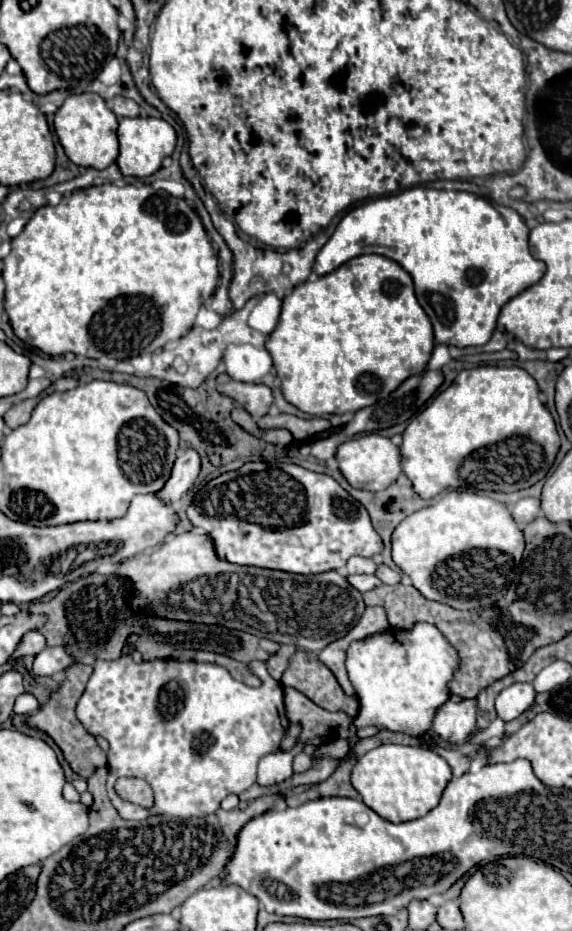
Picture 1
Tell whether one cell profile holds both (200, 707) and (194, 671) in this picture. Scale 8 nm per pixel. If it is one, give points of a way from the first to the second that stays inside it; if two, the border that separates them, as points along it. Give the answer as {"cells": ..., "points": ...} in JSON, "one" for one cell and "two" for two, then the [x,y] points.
{"cells":"one","points":[[190,688]]}

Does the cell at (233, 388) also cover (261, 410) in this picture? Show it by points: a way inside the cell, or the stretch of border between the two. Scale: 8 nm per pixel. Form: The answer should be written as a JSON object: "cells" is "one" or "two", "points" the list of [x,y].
{"cells":"one","points":[[251,392]]}

